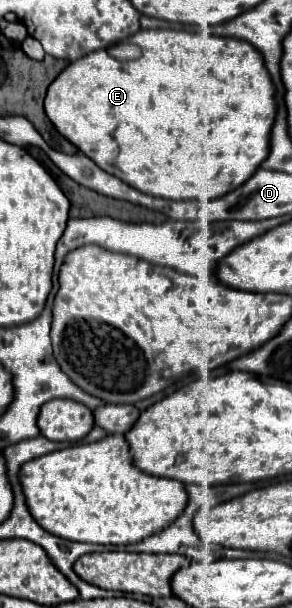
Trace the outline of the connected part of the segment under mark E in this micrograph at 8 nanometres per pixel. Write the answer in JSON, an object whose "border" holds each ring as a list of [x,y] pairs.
{"border":[[[143,29],[131,35],[131,43],[135,43],[141,49],[139,59],[131,61],[119,61],[111,57],[105,49],[93,51],[83,55],[81,59],[69,63],[57,79],[49,85],[45,95],[45,115],[55,125],[55,129],[71,141],[81,153],[85,153],[89,159],[93,159],[103,171],[115,175],[117,179],[125,181],[127,185],[139,189],[141,193],[163,197],[163,199],[197,199],[197,201],[211,201],[217,197],[223,197],[225,191],[233,191],[239,187],[239,183],[245,183],[263,163],[269,151],[267,135],[271,133],[271,123],[275,119],[275,101],[273,101],[273,83],[269,79],[269,73],[265,69],[263,57],[255,47],[249,43],[243,43],[239,39],[227,39],[227,37],[215,37],[205,33],[187,33],[187,31],[173,31],[173,29]]]}

